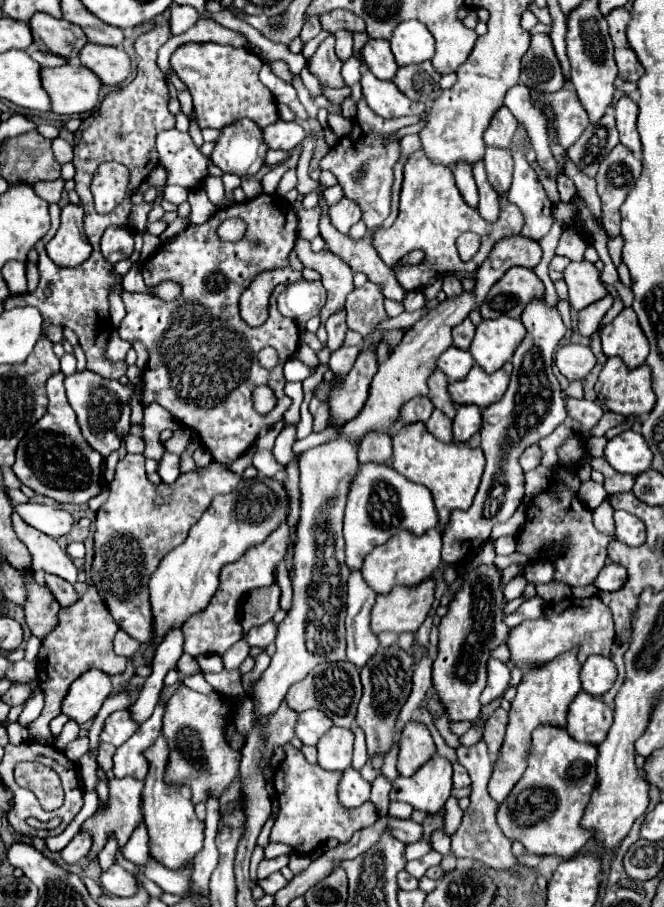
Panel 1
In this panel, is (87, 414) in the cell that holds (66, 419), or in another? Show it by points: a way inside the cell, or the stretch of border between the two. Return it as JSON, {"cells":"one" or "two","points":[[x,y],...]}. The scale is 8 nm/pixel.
{"cells":"two","points":[[65,376],[65,393],[72,410],[76,413],[82,434],[86,442],[105,457]]}

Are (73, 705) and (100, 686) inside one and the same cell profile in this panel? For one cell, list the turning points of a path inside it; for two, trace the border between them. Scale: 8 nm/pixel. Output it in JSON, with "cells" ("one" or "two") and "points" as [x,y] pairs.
{"cells":"one","points":[[86,696]]}

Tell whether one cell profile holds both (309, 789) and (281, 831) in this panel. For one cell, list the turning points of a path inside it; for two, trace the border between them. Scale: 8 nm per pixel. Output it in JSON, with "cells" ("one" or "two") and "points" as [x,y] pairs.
{"cells":"one","points":[[302,813]]}

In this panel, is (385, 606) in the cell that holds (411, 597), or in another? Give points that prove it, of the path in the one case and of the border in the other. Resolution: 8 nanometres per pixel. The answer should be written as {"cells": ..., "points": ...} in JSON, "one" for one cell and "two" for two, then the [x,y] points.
{"cells":"one","points":[[398,602]]}

